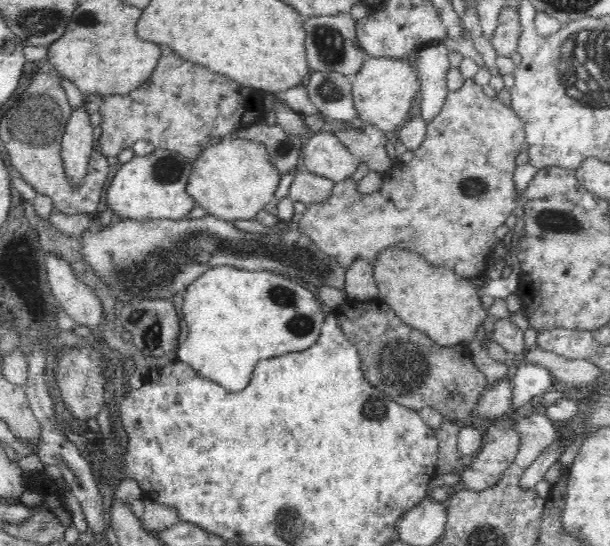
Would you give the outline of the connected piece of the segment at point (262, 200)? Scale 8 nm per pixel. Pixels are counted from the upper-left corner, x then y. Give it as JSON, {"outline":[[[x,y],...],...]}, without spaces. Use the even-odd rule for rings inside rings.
{"outline":[[[225,138],[224,140],[212,144],[202,151],[200,156],[192,164],[192,172],[188,174],[185,181],[185,194],[192,198],[192,202],[202,206],[207,210],[207,214],[212,214],[224,220],[235,222],[236,219],[254,219],[256,214],[263,210],[268,204],[274,201],[274,192],[280,184],[280,173],[278,169],[270,163],[270,155],[266,150],[266,145],[248,141],[246,139]]]}

